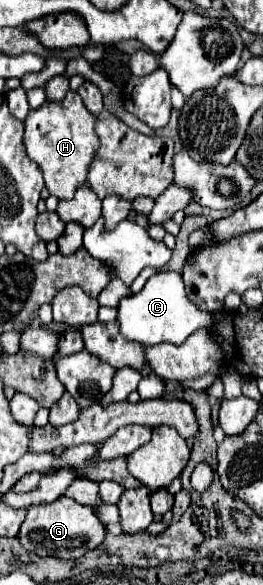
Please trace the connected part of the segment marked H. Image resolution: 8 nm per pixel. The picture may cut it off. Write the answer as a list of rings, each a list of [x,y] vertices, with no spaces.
[[[69,92],[61,102],[45,102],[41,108],[29,110],[25,118],[23,144],[27,156],[43,172],[45,188],[59,200],[73,198],[77,186],[85,184],[89,162],[97,150],[97,136],[93,132],[95,116],[85,110],[85,104],[77,92]]]

